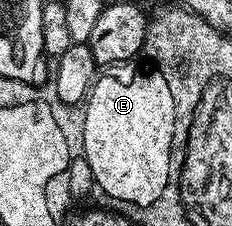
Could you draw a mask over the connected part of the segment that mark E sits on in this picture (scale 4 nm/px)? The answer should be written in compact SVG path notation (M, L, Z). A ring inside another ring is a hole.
M130 61L125 63L125 69L115 71L115 75L105 73L98 76L84 107L83 151L96 183L109 196L124 201L123 205L132 209L141 210L149 207L149 203L177 203L175 177L179 159L169 157L172 108L169 90L163 79L151 72L144 72L138 64Z

